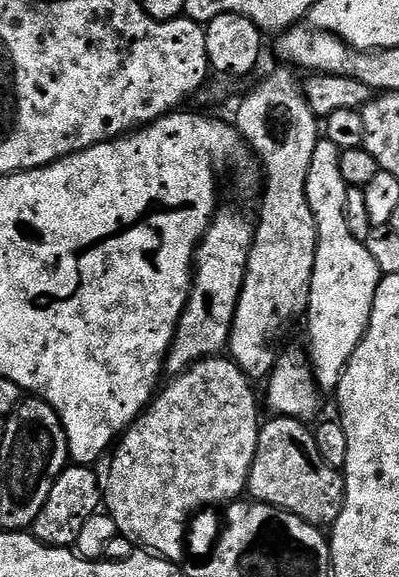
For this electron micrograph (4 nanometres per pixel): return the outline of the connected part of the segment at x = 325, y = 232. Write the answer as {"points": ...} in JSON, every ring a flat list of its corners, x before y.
{"points":[[319,139,316,151,312,153,312,166,308,166,308,186,306,187,306,197,308,198,308,206,312,210,314,215,314,221,316,222,316,234,318,235,318,245,316,246,316,262,314,263,314,269,312,270,312,278,310,279,310,303,308,305,308,317,310,321,306,324,306,340,310,343,310,352,308,351,308,363,311,368,314,369,314,378,319,389,330,390,337,389,340,378,342,377,342,371,348,366,348,362,352,358,352,354,356,350,356,346,360,346,360,342,365,338,366,331,370,325,370,315,372,314,372,306,374,305,374,299,376,298,376,290,378,284,382,281,383,274,376,266,376,261,372,259,372,254,368,254,365,243,363,241,352,238,352,230,348,230,348,218,346,217,346,194,348,186,344,182,344,178,340,172,340,158,343,151,339,149,336,144,328,139]]}

